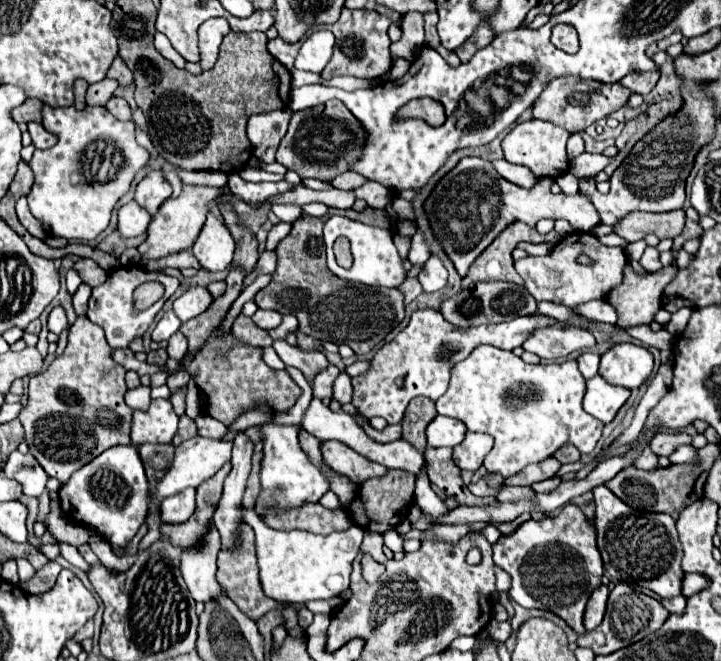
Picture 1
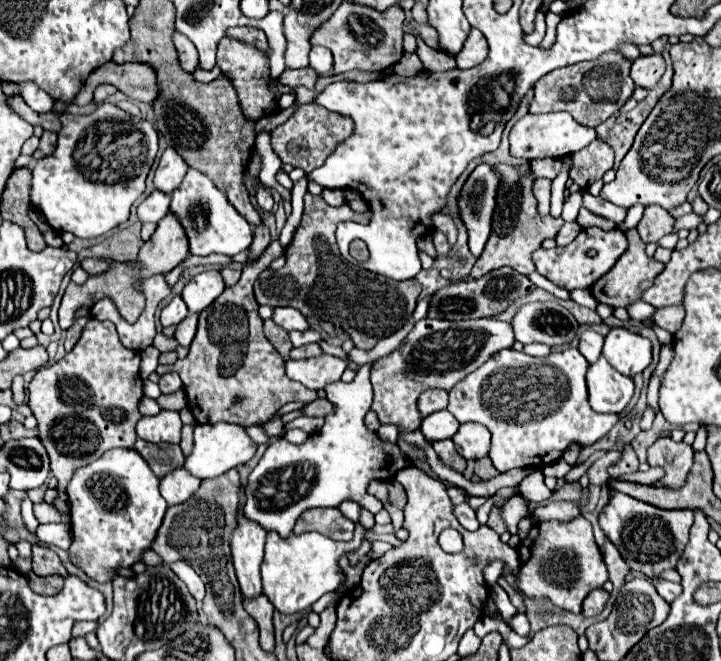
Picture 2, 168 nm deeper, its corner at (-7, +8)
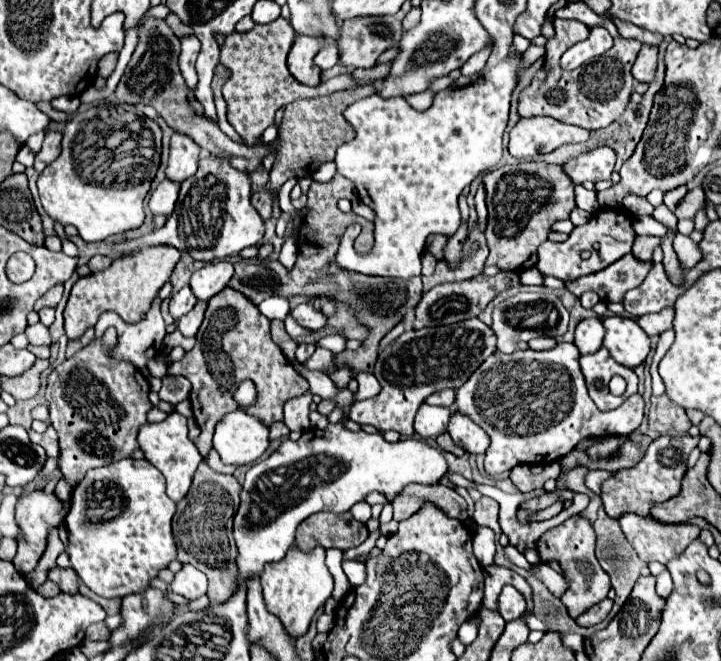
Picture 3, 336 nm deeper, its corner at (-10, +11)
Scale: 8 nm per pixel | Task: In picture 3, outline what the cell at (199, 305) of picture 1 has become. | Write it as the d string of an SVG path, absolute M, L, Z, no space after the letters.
M226 261L208 263L202 269L194 271L190 279L192 293L196 295L198 301L208 301L228 285L228 281L232 279L232 273L234 273L232 263L226 263Z

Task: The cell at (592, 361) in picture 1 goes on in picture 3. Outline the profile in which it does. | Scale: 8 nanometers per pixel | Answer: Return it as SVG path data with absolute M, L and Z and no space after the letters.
M584 319L578 323L576 327L576 337L574 337L574 345L580 349L582 355L588 353L596 353L596 349L602 347L602 339L606 335L606 329L602 327L600 319Z

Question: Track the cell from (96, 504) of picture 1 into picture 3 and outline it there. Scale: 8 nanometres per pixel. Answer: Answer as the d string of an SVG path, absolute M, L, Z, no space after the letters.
M126 457L122 461L90 469L74 487L72 507L66 515L66 531L70 539L68 555L72 569L94 593L102 597L124 597L146 589L150 579L176 559L176 543L170 529L174 511L176 503L164 493L162 473L146 459Z

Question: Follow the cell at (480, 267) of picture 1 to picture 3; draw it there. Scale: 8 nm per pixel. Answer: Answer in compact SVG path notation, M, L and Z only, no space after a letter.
M528 161L528 163L514 163L504 165L492 171L484 173L484 187L486 187L486 205L488 205L488 227L486 227L486 239L490 255L486 259L486 265L496 265L504 271L524 271L536 265L536 249L540 243L544 243L552 231L552 225L556 221L569 219L570 211L576 207L574 201L574 185L566 177L560 165L548 165L544 161Z

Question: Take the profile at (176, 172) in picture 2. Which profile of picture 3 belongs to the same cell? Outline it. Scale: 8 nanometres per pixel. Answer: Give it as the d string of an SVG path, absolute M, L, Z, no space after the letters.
M174 133L170 139L170 159L166 167L166 177L174 183L182 183L196 173L200 147L182 133Z

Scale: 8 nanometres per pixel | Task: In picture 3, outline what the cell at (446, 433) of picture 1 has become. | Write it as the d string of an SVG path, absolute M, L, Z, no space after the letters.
M422 405L418 409L416 421L414 421L414 429L420 437L428 439L428 437L438 437L448 429L452 411L448 407L432 407L432 405Z

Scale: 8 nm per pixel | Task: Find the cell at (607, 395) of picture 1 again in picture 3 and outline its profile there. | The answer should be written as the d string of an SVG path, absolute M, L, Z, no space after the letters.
M602 347L600 351L596 351L592 355L582 355L580 357L580 365L582 365L582 373L586 377L588 393L590 393L592 401L596 403L596 407L600 411L610 411L610 409L616 409L616 407L620 407L624 403L624 395L622 397L614 397L608 391L608 381L614 375L620 375L620 377L626 379L628 397L632 393L636 393L636 385L638 385L636 373L632 369L616 363L606 347Z

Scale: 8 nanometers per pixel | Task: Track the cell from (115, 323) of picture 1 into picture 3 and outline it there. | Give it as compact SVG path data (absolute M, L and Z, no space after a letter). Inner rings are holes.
M156 297L152 301L146 317L134 325L124 323L122 317L116 315L114 311L104 311L96 323L96 335L100 337L104 333L104 329L116 327L118 347L114 349L114 357L132 361L134 365L138 365L138 369L142 369L142 367L146 367L146 361L150 357L160 353L162 339L166 335L166 325L160 315L160 303L162 303L162 299ZM146 353L154 353L154 355L146 355Z

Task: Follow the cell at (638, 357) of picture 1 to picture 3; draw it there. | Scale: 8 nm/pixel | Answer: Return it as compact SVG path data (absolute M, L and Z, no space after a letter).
M608 315L602 323L606 327L604 347L620 365L634 369L646 361L650 339L636 319Z

